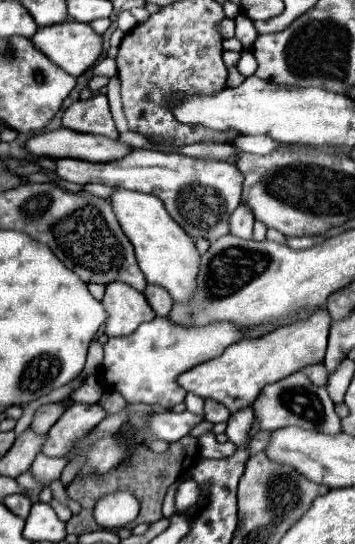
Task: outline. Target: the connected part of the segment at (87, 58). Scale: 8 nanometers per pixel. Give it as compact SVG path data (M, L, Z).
M72 21L40 27L32 43L74 77L80 77L102 55L102 35L88 23Z

